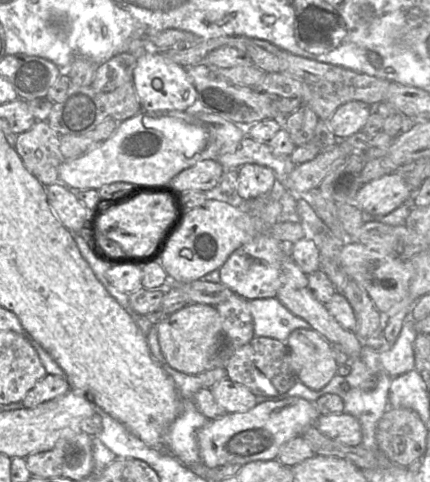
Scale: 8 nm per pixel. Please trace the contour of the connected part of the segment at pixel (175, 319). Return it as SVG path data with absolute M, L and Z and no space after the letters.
M189 304L157 324L158 340L166 362L175 370L198 375L219 363L224 335L222 319L215 306Z

